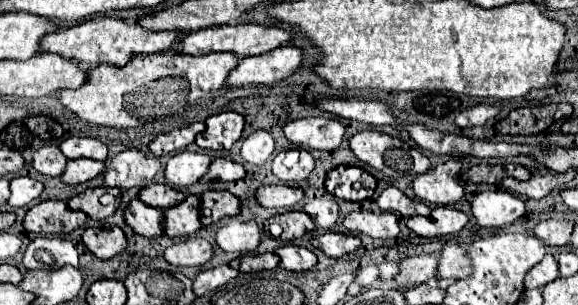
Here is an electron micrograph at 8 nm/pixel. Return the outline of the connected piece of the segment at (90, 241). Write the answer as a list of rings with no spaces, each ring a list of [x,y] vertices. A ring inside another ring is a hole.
[[[90,227],[82,235],[82,243],[98,259],[110,259],[126,249],[126,237],[120,227]]]

